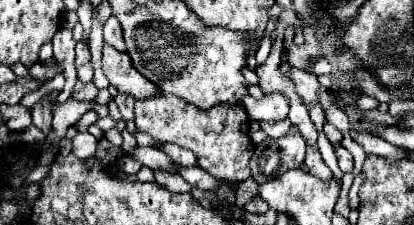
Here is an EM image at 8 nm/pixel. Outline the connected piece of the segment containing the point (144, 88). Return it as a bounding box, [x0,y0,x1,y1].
[102,44,164,100]

